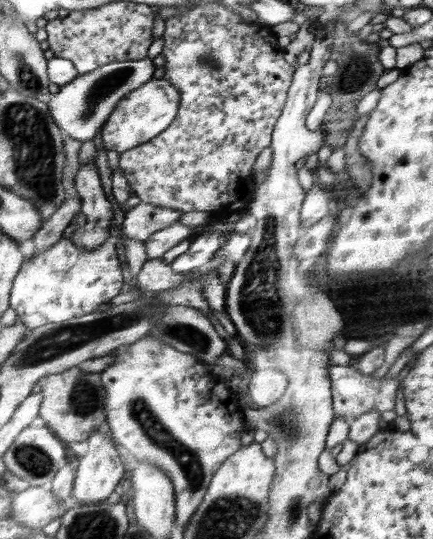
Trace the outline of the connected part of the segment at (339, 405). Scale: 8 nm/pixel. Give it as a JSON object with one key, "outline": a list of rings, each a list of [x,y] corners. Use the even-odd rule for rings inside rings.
{"outline":[[[353,364],[351,365],[332,365],[328,369],[331,373],[332,392],[333,392],[333,405],[336,409],[336,414],[340,418],[345,418],[349,422],[363,413],[367,413],[370,409],[377,409],[379,413],[383,411],[395,410],[395,396],[397,387],[403,382],[395,377],[380,377],[379,379],[373,378],[372,374],[362,375]]]}

